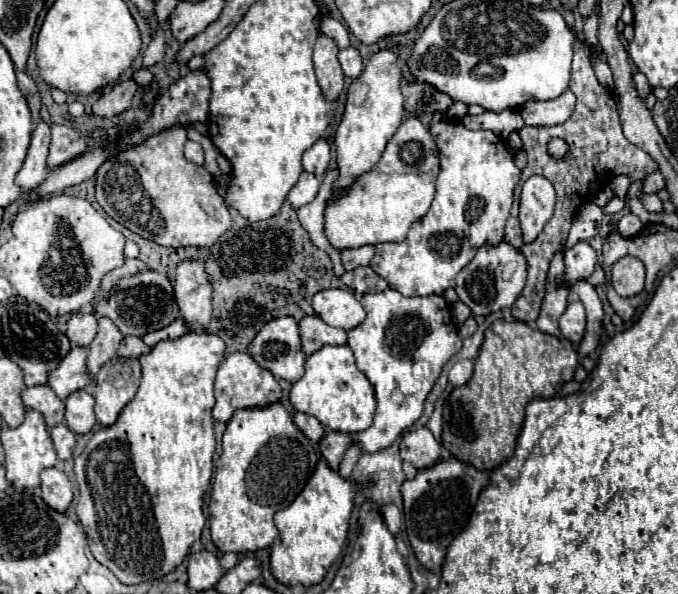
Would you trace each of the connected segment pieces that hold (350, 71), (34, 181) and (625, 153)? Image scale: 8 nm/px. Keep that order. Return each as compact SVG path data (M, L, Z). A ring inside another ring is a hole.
M354 47L342 49L342 51L338 53L338 59L340 59L340 63L342 63L344 75L348 75L348 77L352 77L352 79L356 79L356 77L364 71L362 55L360 55L360 51L354 49Z
M40 121L36 125L36 129L32 131L32 141L28 147L26 161L16 175L16 183L24 191L36 189L46 179L46 175L48 175L48 167L46 167L48 147L50 147L50 123Z
M578 47L574 53L574 61L572 61L572 77L570 77L570 91L576 95L578 103L576 109L572 113L572 117L562 123L562 125L554 125L554 127L522 127L520 139L524 143L524 151L528 155L528 165L522 169L522 177L520 183L514 189L514 197L520 197L520 189L522 183L532 177L532 175L544 175L554 187L556 187L556 211L552 215L552 219L546 223L546 227L542 229L542 233L532 241L532 243L524 243L522 241L522 231L520 231L520 223L518 223L518 203L512 205L510 211L510 219L506 223L506 243L512 243L514 247L518 247L526 259L528 259L528 279L526 279L526 287L522 291L522 295L518 297L518 301L510 307L512 317L524 323L532 323L536 321L538 313L540 313L540 305L544 299L544 283L546 283L546 273L548 273L548 265L554 257L554 253L562 247L562 243L568 237L568 229L572 223L574 213L590 201L592 197L592 183L604 185L608 183L608 179L616 177L616 175L626 175L630 181L642 181L646 175L650 175L652 171L658 169L658 163L654 163L654 159L650 159L648 153L644 153L640 147L632 145L620 127L620 119L618 119L618 111L616 111L616 101L614 95L610 91L606 91L606 87L602 87L594 75L594 69L590 65L590 59L586 57L584 47ZM554 137L562 137L568 141L570 145L570 155L562 157L562 159L552 159L546 153L546 145L550 139Z

